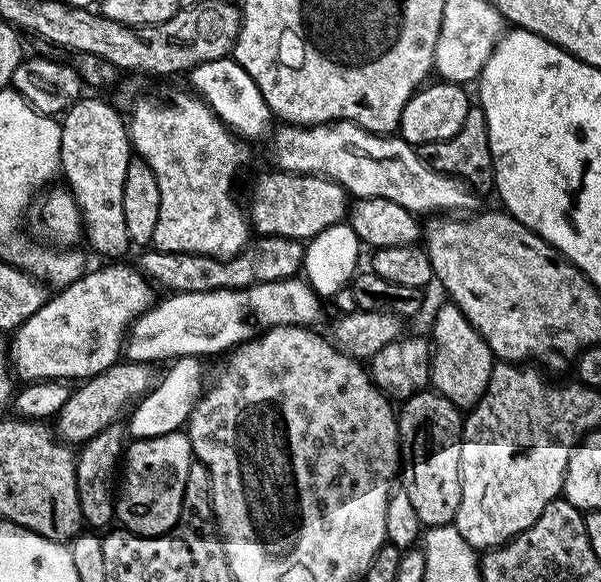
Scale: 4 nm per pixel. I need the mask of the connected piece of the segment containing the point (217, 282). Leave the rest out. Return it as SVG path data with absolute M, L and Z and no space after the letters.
M260 236L250 237L245 247L234 254L232 258L212 258L210 254L168 254L156 248L146 249L135 259L135 265L154 287L165 289L165 292L186 294L187 292L211 292L212 290L238 290L251 288L255 284L267 284L275 280L296 278L302 273L301 265L305 255L305 242L300 238L287 236Z

